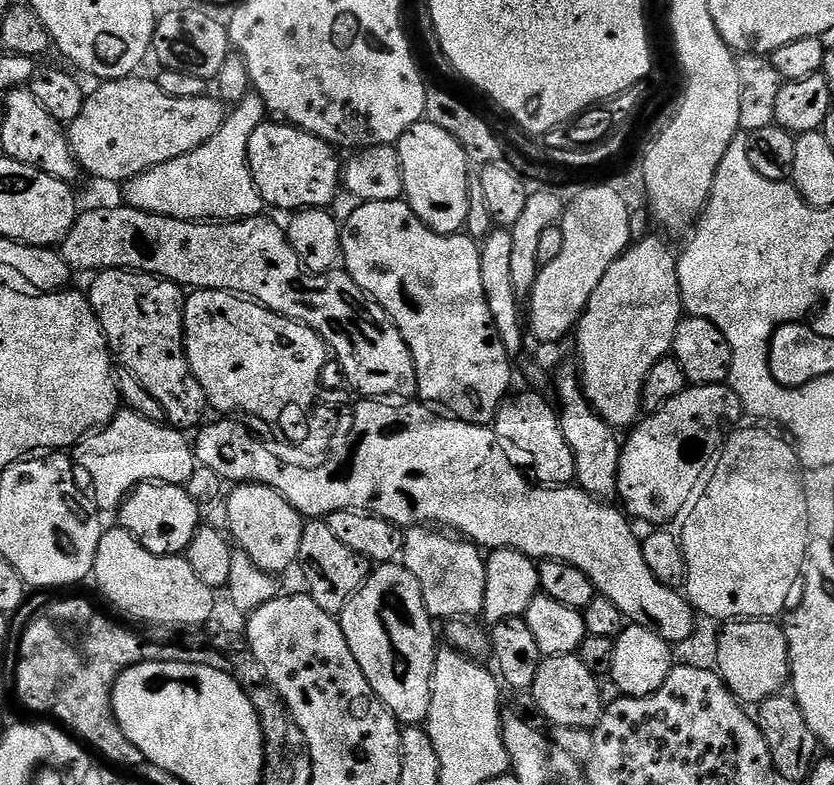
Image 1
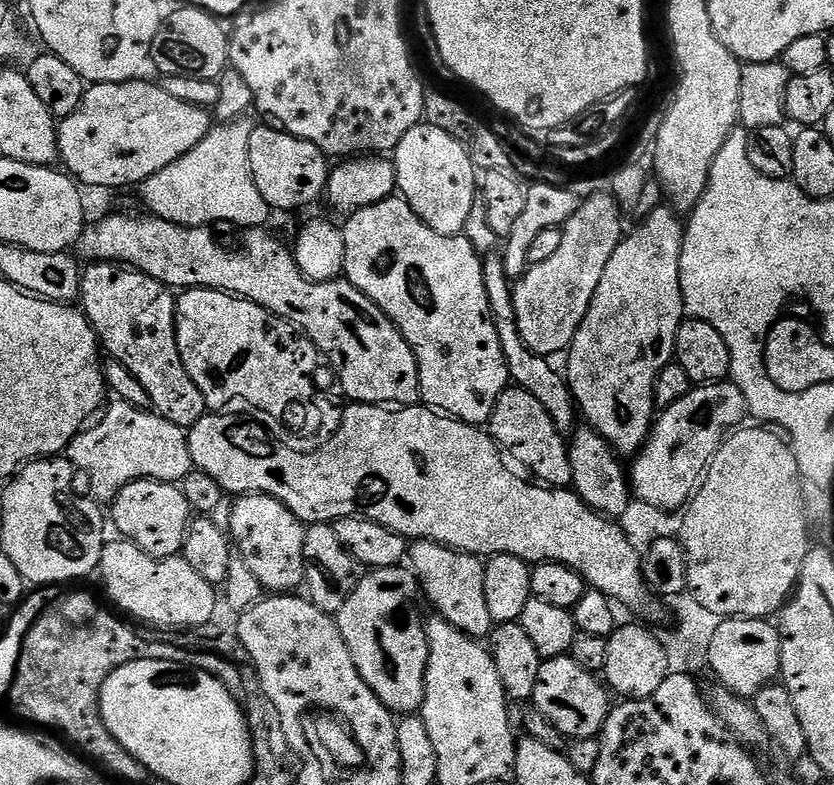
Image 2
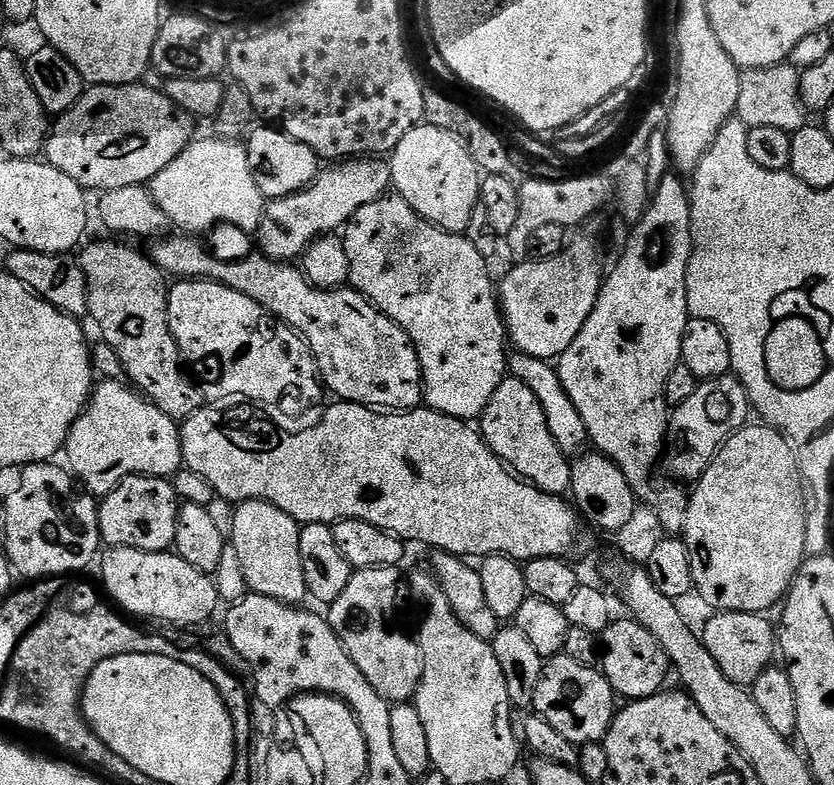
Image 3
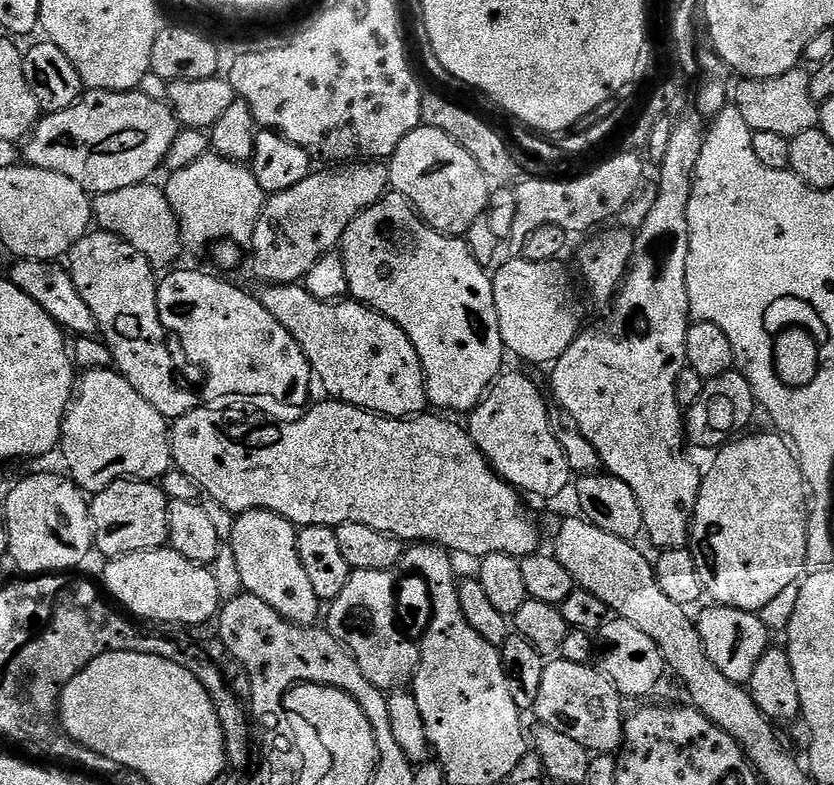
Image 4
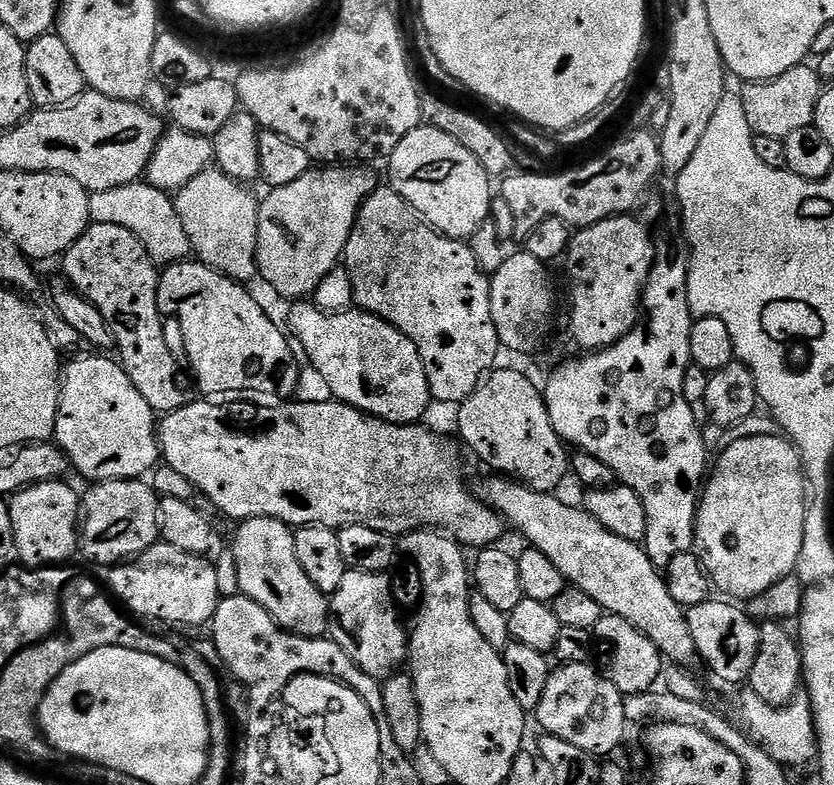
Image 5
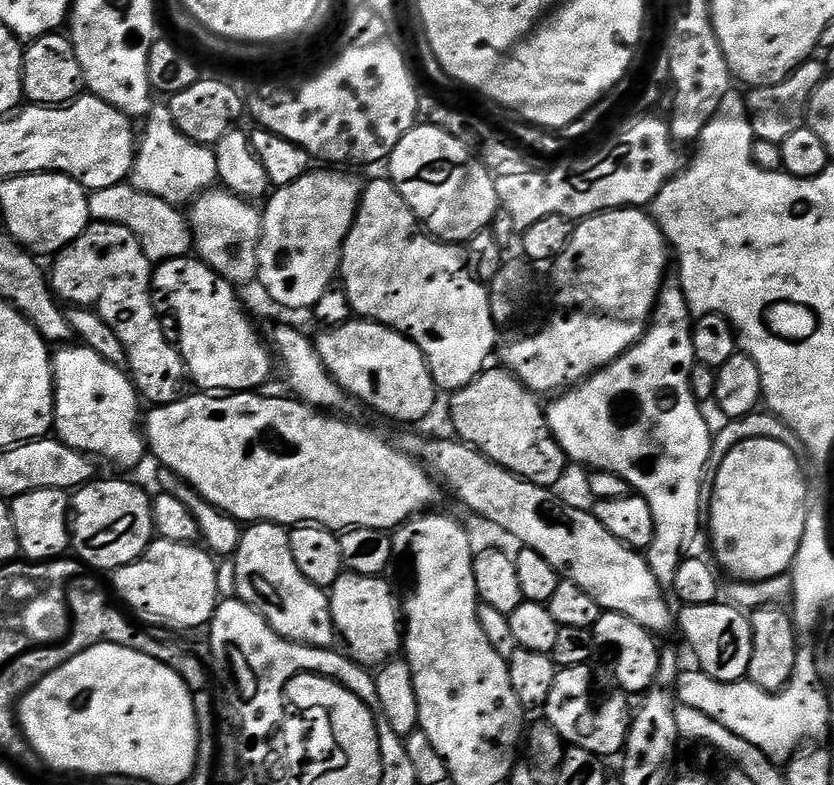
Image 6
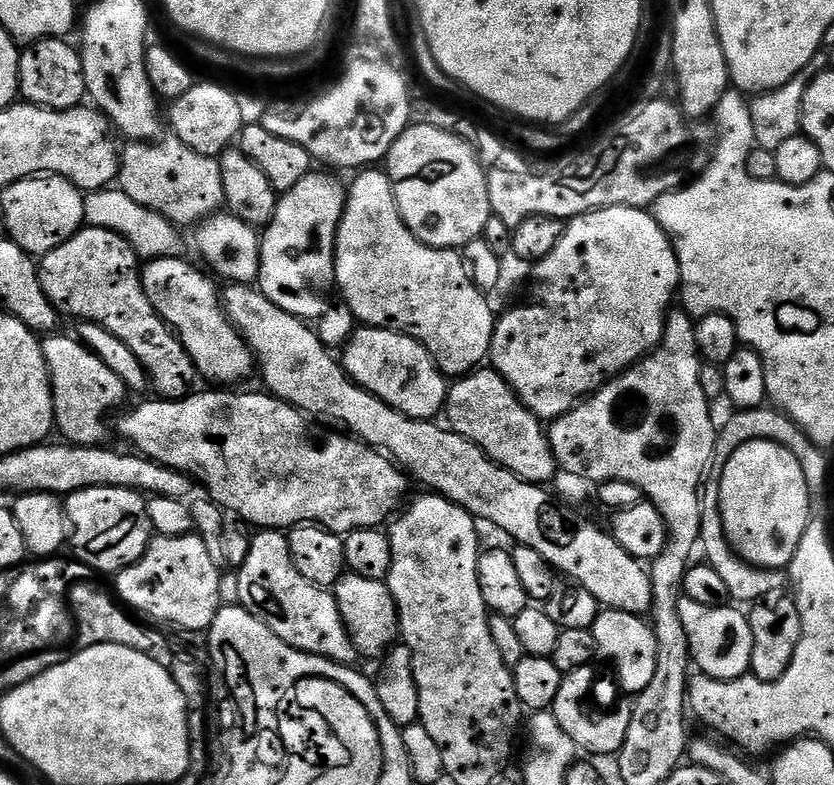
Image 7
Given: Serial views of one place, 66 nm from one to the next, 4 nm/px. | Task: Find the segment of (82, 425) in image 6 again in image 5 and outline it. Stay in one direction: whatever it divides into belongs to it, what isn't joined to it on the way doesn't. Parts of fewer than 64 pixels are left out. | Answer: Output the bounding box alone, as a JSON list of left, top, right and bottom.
[54,354,162,482]

